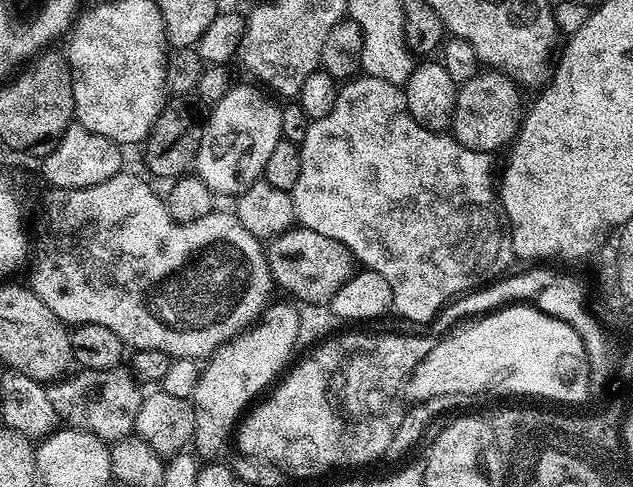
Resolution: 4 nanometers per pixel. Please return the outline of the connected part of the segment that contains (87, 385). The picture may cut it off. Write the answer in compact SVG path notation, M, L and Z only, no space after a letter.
M122 366L110 370L81 369L75 372L55 381L48 388L48 397L57 419L67 427L92 432L105 442L129 437L135 429L137 412L144 397L133 373Z

